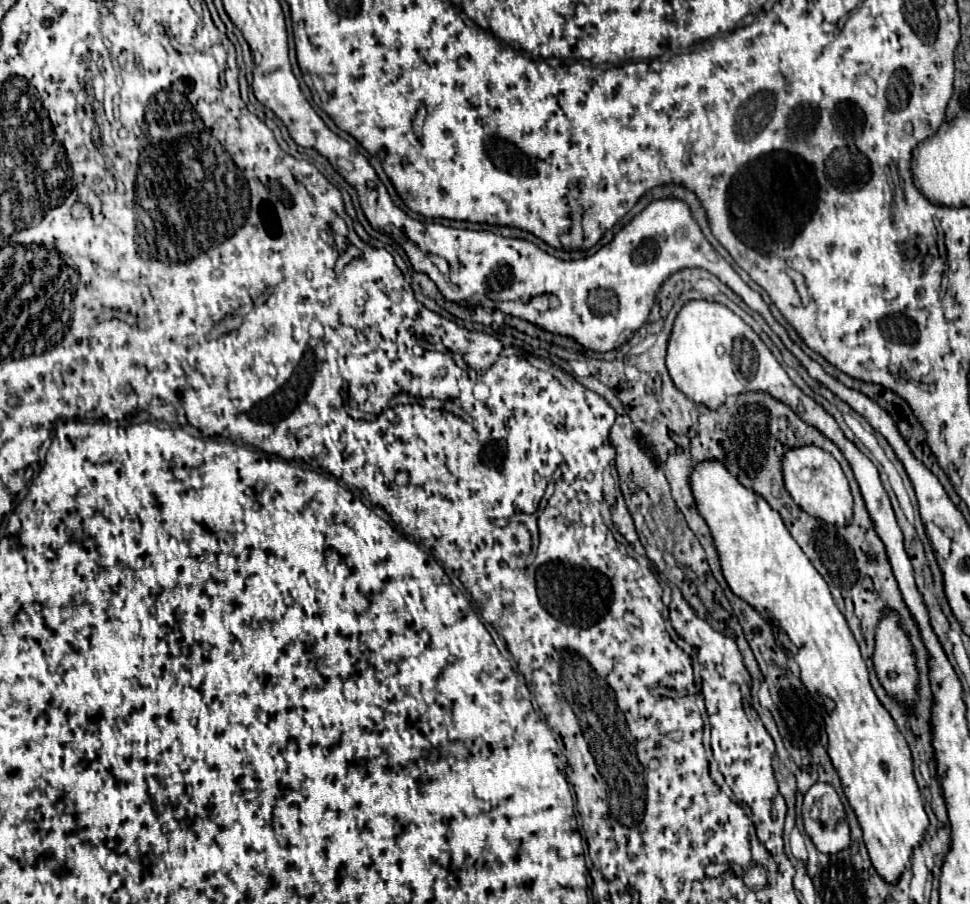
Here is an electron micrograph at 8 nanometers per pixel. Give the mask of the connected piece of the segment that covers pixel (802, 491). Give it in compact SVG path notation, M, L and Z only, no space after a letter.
M816 446L789 448L783 454L781 468L787 492L807 514L833 526L847 526L851 522L853 496L840 464L830 453Z

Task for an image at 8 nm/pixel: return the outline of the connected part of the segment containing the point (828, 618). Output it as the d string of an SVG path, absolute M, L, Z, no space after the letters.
M703 460L695 464L695 468L691 470L691 492L697 504L697 512L703 516L713 534L723 576L733 594L751 604L761 616L771 620L775 624L775 632L785 632L797 646L793 658L799 664L803 686L825 706L823 720L829 734L829 756L841 778L843 792L861 824L863 842L867 846L871 864L875 866L879 876L883 876L883 880L897 884L901 874L909 866L913 850L923 842L927 834L929 816L925 812L925 804L913 776L911 750L869 684L867 666L861 658L859 644L855 642L845 616L837 608L823 576L815 570L799 544L787 532L787 526L783 524L779 512L775 512L757 492L743 488L743 484L735 480L735 474L731 474L723 462Z

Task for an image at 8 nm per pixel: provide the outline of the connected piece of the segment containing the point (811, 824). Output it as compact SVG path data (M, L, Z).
M817 782L809 788L803 800L803 822L807 836L823 854L841 852L851 844L843 804L831 784Z

